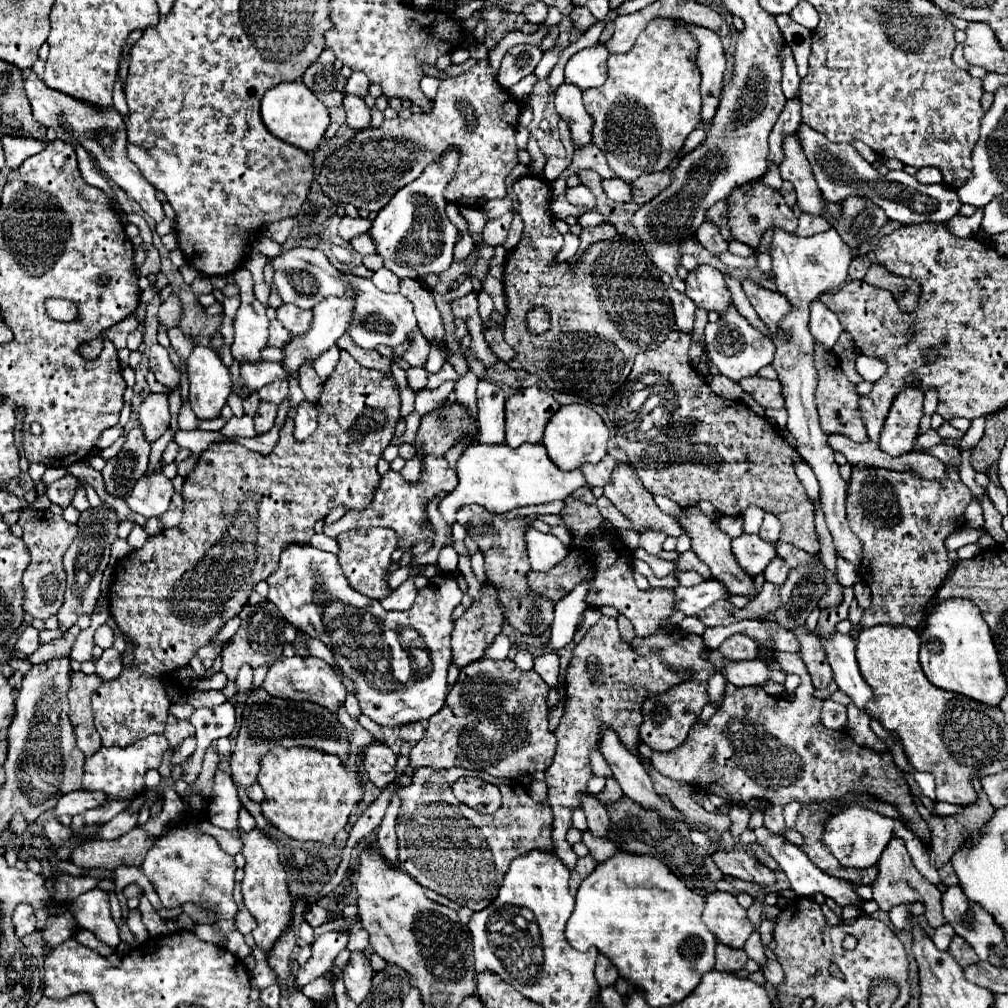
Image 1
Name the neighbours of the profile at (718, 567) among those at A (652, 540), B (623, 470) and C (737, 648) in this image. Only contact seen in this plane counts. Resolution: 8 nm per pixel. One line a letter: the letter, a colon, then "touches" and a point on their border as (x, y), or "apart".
A: apart
B: touches (677, 521)
C: apart

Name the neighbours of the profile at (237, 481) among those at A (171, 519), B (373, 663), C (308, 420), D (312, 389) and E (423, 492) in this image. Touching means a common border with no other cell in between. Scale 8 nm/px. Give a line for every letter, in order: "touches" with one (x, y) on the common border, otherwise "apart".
A: touches (181, 516)
B: touches (281, 554)
C: touches (312, 433)
D: touches (319, 394)
E: touches (370, 501)

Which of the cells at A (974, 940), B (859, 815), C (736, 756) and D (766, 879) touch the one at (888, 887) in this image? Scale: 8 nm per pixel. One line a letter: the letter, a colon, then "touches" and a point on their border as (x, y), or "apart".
A: touches (942, 909)
B: touches (910, 858)
C: touches (877, 873)
D: apart

